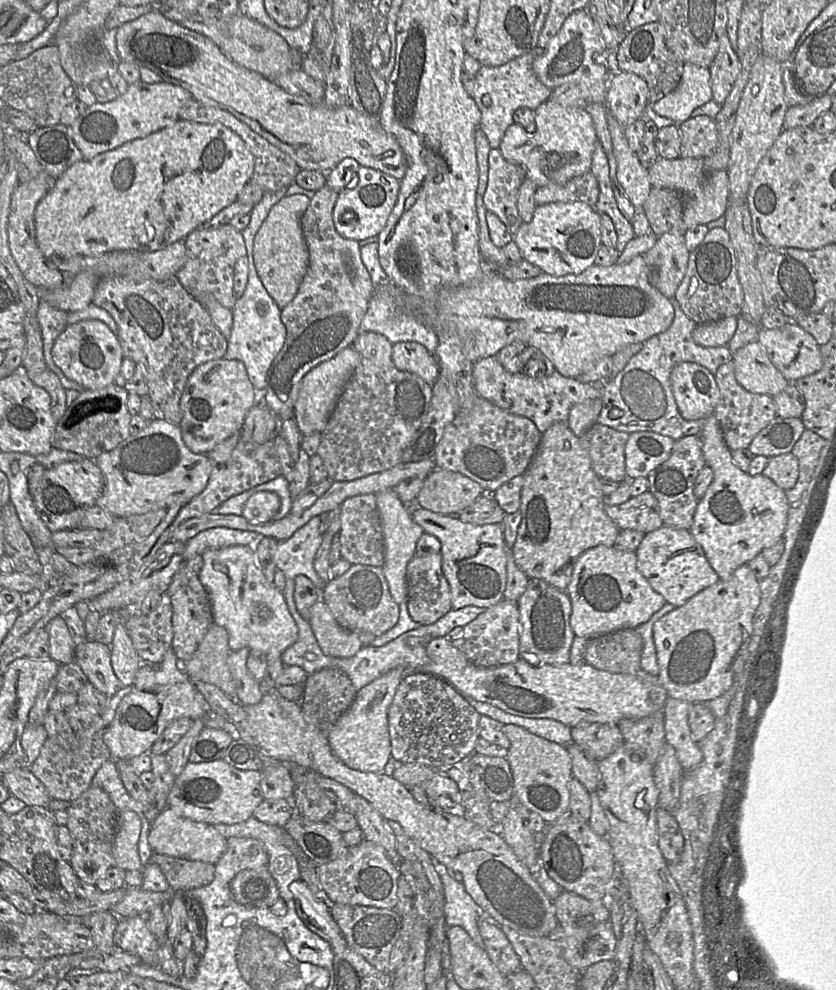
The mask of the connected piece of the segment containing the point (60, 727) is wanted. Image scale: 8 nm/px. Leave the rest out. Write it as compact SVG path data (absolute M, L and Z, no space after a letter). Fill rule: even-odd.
M132 685L120 687L109 698L99 718L89 728L79 733L72 730L64 711L47 711L44 717L44 727L48 738L29 769L43 783L51 799L74 801L91 786L100 767L112 759L112 754L103 737L114 719L120 702L132 689Z

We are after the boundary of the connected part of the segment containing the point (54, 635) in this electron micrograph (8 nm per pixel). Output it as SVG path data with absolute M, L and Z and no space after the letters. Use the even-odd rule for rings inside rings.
M57 615L44 628L49 634L49 657L60 665L72 662L76 645L63 618Z

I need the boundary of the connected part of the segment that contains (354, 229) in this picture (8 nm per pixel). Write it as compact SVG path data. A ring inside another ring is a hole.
M361 166L356 180L338 193L333 209L333 222L339 235L357 242L377 237L397 202L399 189L400 180L377 169Z

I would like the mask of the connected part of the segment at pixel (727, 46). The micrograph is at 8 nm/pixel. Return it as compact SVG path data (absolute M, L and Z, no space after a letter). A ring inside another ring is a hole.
M728 35L719 38L718 53L709 66L712 99L722 105L731 92L741 71L737 52L732 49Z

